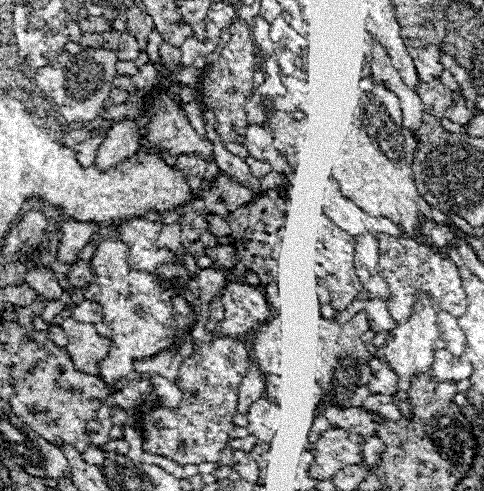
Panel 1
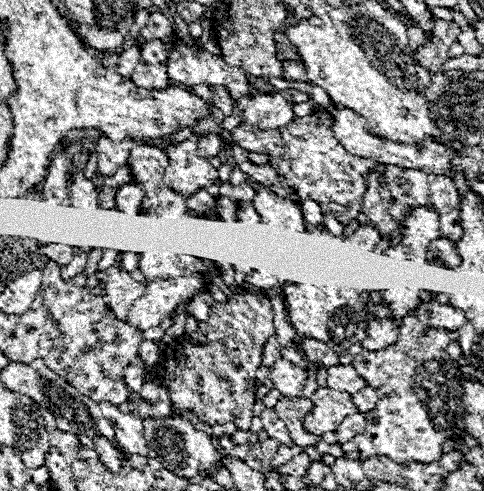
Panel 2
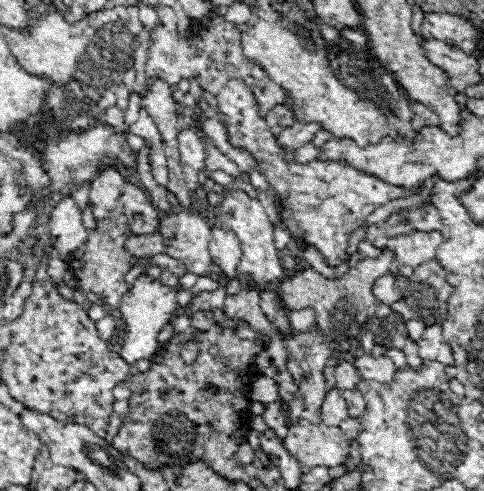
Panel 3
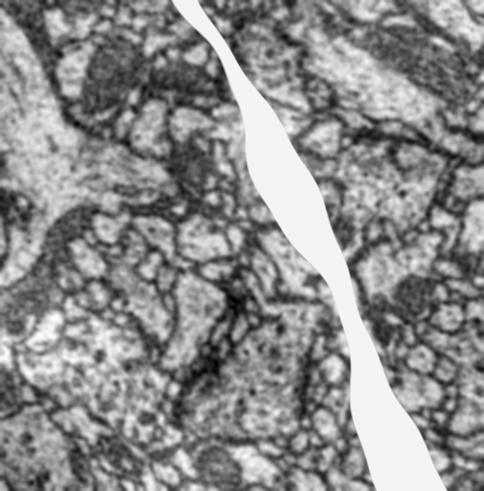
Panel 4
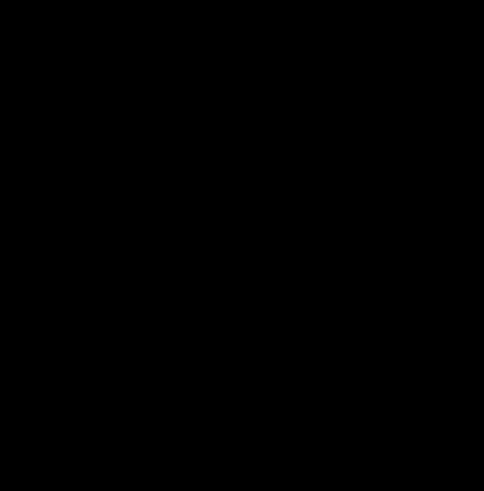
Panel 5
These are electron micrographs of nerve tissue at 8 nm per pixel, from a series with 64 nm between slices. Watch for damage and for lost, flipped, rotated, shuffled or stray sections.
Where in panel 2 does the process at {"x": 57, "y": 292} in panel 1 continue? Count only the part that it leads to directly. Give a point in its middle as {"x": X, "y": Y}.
{"x": 85, "y": 199}

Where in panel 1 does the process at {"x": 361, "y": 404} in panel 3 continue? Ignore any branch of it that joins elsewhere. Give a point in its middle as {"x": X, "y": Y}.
{"x": 374, "y": 448}

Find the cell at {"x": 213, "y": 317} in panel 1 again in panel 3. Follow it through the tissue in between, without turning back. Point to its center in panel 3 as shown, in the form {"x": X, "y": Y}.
{"x": 225, "y": 249}

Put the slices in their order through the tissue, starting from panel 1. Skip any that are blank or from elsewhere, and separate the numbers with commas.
1, 2, 4, 3

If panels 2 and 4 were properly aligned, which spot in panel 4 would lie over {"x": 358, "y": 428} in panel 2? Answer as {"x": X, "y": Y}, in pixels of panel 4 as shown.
{"x": 449, "y": 401}

